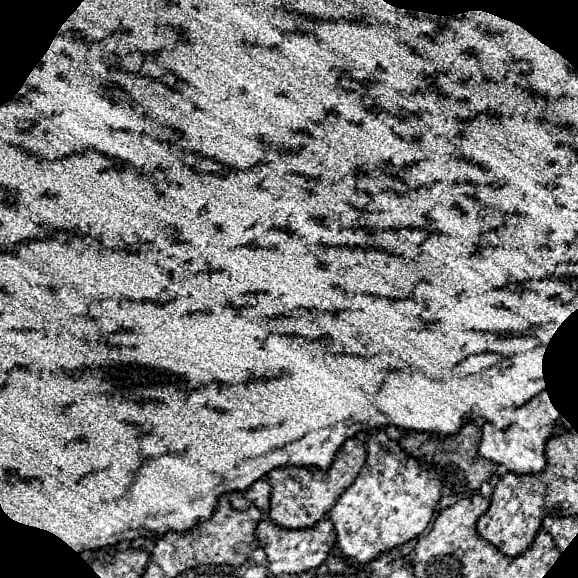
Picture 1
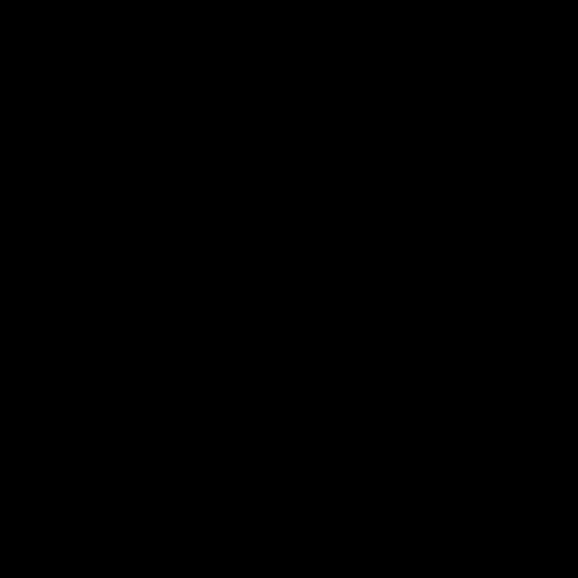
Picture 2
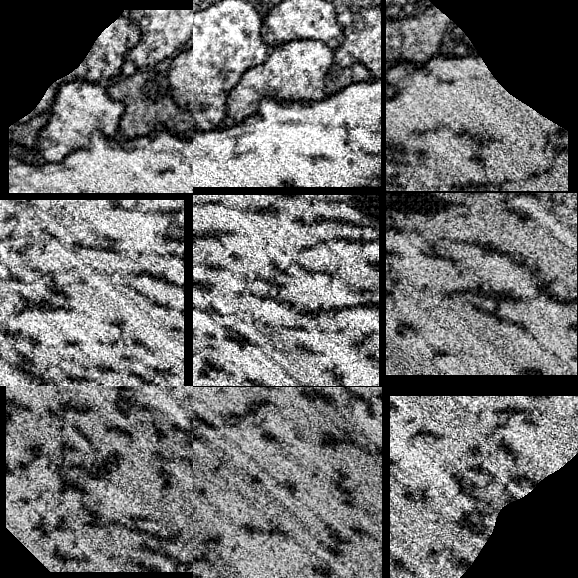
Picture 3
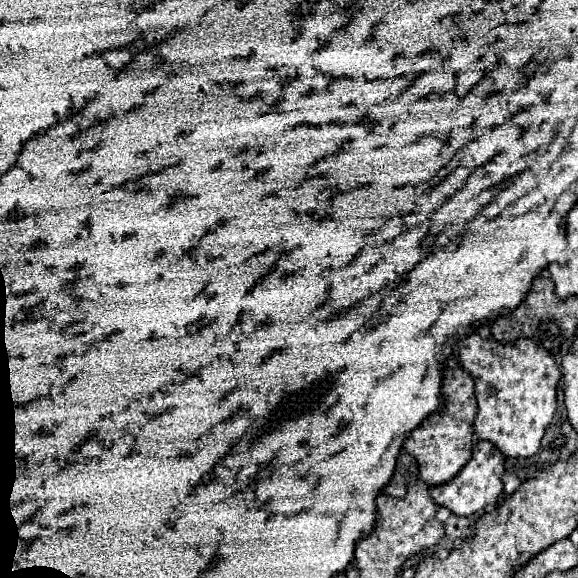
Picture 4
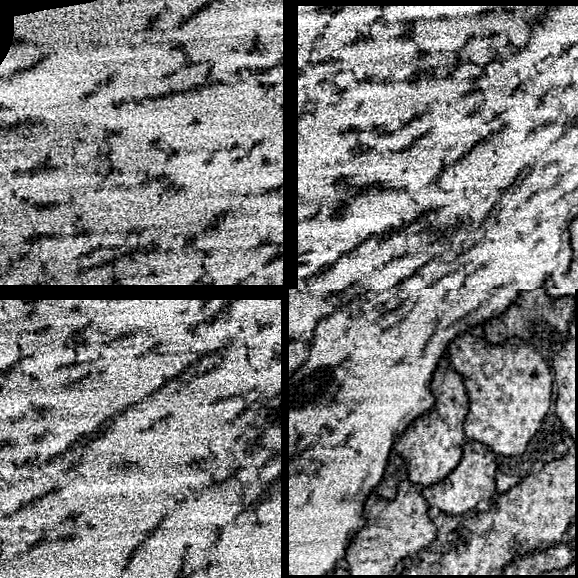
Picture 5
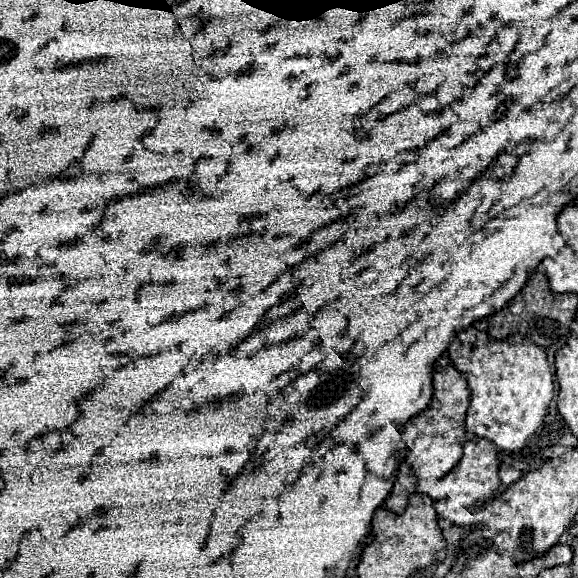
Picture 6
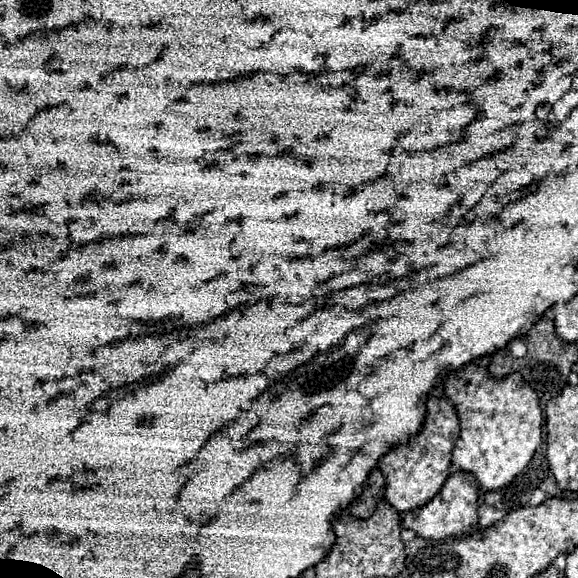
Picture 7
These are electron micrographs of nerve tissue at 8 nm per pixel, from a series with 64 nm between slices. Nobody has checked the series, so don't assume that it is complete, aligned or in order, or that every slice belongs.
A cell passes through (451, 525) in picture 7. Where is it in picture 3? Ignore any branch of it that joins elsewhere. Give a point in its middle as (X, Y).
(297, 16)

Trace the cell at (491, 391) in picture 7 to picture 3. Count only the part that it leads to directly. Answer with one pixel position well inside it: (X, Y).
(200, 62)

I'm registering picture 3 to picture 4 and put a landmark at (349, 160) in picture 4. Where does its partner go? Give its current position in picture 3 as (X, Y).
(153, 347)

